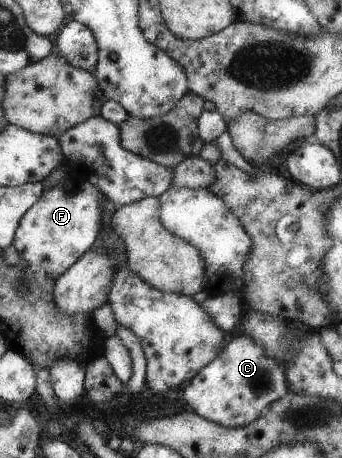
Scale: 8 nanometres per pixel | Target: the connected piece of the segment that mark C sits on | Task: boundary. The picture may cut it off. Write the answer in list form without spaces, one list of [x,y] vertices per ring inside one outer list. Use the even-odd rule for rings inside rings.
[[[235,336],[185,386],[183,400],[194,414],[222,427],[239,428],[257,419],[261,410],[286,392],[283,366],[265,356],[249,336]]]

